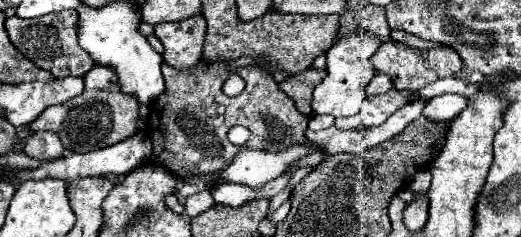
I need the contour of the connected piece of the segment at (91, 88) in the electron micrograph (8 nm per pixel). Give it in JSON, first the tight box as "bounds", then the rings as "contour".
{"bounds":[26,64,138,152],"contour":[[[94,64],[94,68],[84,76],[84,92],[74,96],[70,102],[48,106],[34,122],[26,126],[26,132],[54,132],[60,136],[66,150],[72,152],[92,152],[104,146],[116,144],[134,136],[138,130],[138,100],[136,96],[124,94],[112,66]]]}

